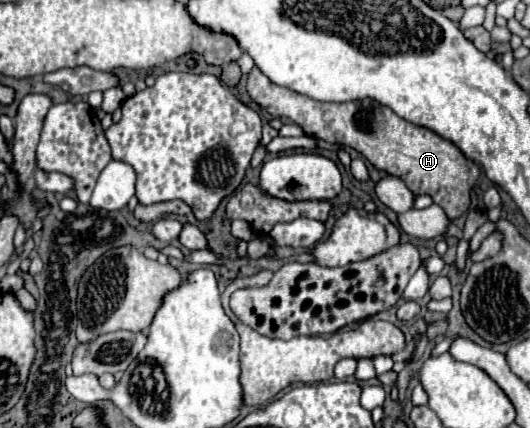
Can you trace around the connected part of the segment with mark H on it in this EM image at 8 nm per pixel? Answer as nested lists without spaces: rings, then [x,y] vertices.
[[[258,68],[250,72],[246,88],[250,98],[258,102],[264,110],[268,110],[272,116],[286,116],[310,136],[316,136],[330,144],[340,144],[358,150],[378,170],[402,178],[412,194],[432,196],[432,200],[442,206],[452,220],[468,210],[470,190],[480,176],[480,166],[468,160],[454,142],[440,138],[436,132],[402,120],[390,108],[370,98],[344,104],[312,100],[304,94],[270,82]]]

